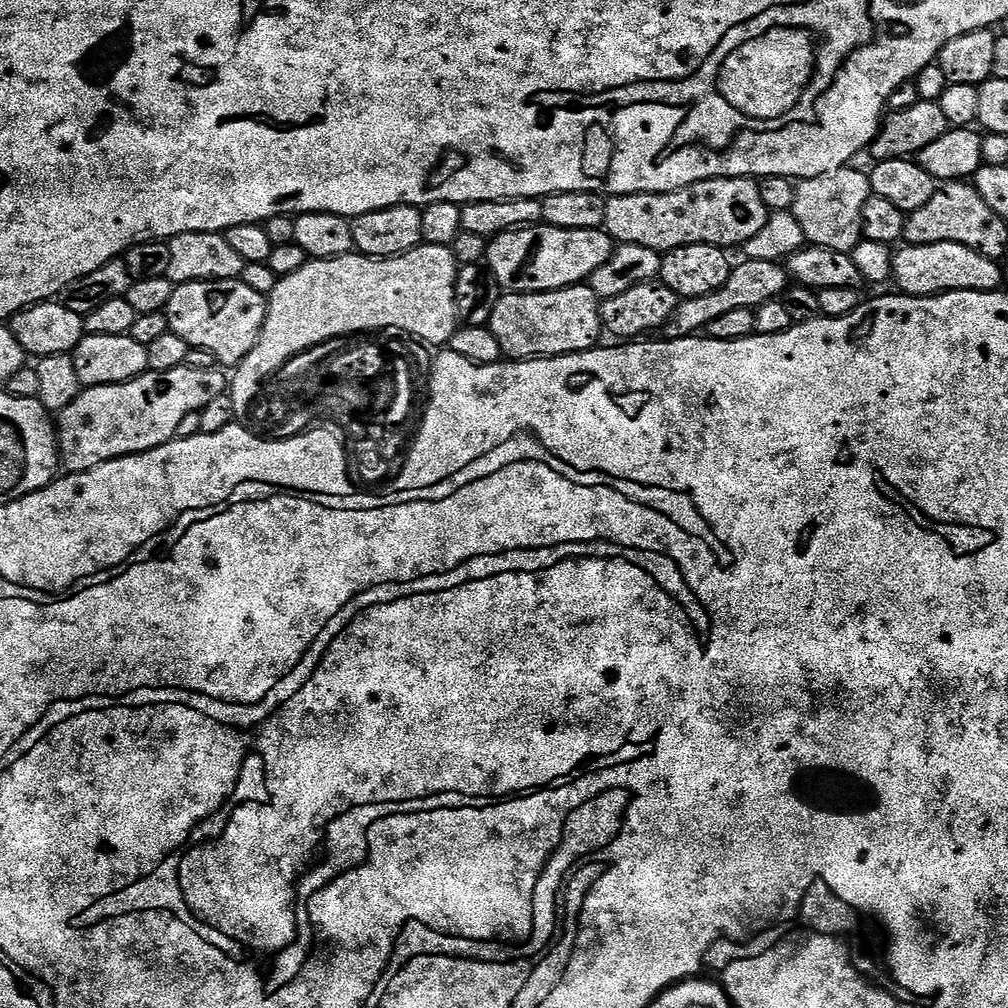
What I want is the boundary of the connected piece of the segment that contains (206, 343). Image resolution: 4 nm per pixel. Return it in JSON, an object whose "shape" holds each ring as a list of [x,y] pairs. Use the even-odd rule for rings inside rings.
{"shape":[[[243,279],[177,284],[166,309],[168,327],[188,343],[189,349],[209,352],[221,365],[239,366],[260,341],[268,318],[268,302],[269,297],[250,290]]]}

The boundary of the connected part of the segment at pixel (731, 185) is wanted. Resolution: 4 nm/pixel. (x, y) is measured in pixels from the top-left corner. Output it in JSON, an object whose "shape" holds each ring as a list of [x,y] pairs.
{"shape":[[[719,176],[713,180],[699,180],[685,188],[673,192],[639,192],[625,196],[613,196],[606,206],[606,222],[604,231],[612,237],[617,245],[633,244],[634,246],[650,246],[650,250],[666,253],[678,246],[694,246],[709,244],[725,250],[743,246],[762,226],[766,226],[770,213],[766,202],[762,202],[759,183],[747,176]]]}

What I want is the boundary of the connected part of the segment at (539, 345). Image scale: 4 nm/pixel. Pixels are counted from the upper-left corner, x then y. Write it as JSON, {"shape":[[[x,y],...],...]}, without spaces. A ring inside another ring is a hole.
{"shape":[[[587,283],[553,292],[504,292],[486,327],[498,338],[505,357],[513,361],[569,356],[571,352],[588,352],[601,343],[601,303]]]}

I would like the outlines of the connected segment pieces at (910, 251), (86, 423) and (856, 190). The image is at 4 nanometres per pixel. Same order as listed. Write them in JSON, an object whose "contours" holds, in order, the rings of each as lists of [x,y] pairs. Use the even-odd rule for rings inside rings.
{"contours":[[[[954,242],[908,244],[893,257],[892,280],[906,296],[938,296],[941,292],[994,292],[1004,276],[995,259]]],[[[189,366],[165,372],[149,370],[143,376],[127,380],[125,384],[85,387],[80,396],[74,398],[74,402],[64,408],[58,416],[58,439],[63,465],[71,473],[89,472],[91,468],[97,468],[100,464],[123,456],[137,456],[139,452],[149,452],[177,439],[177,432],[184,417],[200,412],[206,406],[210,406],[214,398],[223,396],[229,391],[229,377],[227,375],[224,377],[220,371],[219,367],[200,369]]],[[[856,166],[839,168],[837,172],[799,181],[790,211],[798,218],[809,245],[851,254],[864,239],[862,210],[873,194],[867,171],[859,172]]]]}

